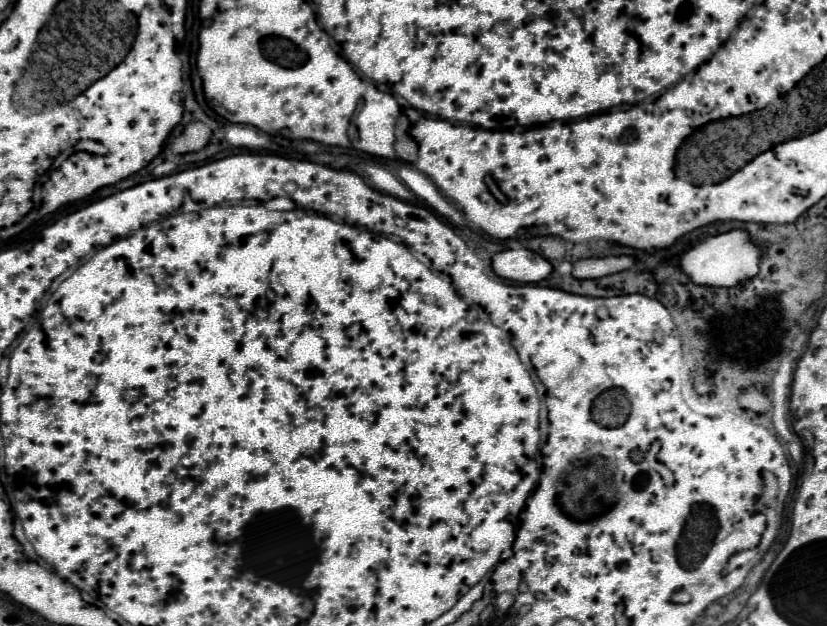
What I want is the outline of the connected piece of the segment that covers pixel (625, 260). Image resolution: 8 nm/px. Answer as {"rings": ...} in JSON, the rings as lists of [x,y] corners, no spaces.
{"rings":[[[611,256],[611,258],[587,258],[587,260],[577,260],[573,262],[573,278],[577,280],[595,280],[603,278],[609,274],[623,272],[633,266],[633,258],[629,256]]]}

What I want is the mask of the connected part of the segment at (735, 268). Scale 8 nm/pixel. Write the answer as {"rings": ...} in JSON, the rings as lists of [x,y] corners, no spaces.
{"rings":[[[737,228],[727,234],[703,238],[699,244],[691,246],[683,256],[679,256],[675,260],[675,264],[679,264],[681,270],[687,272],[695,284],[701,284],[701,286],[739,286],[743,280],[753,278],[757,274],[759,260],[761,260],[761,250],[751,242],[751,238],[745,230]]]}

